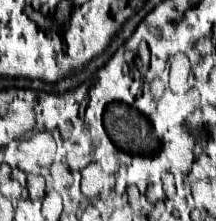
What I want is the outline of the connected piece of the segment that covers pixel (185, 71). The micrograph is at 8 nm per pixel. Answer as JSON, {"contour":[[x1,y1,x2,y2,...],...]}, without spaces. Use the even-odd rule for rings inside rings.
{"contour":[[183,54,175,55,171,60,169,85,178,82,178,79,188,79,191,72,191,64,188,57]]}

